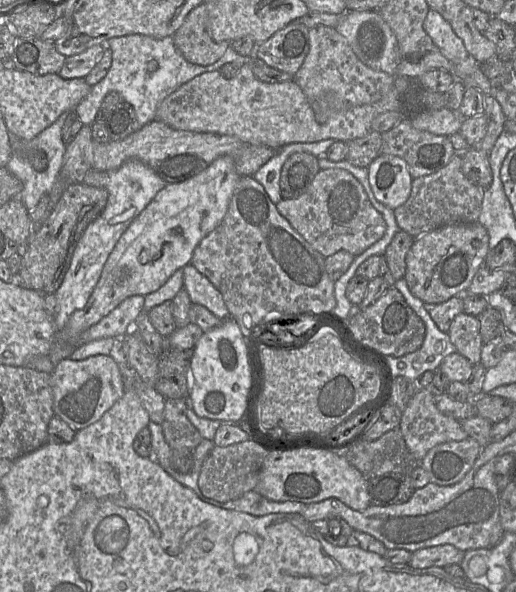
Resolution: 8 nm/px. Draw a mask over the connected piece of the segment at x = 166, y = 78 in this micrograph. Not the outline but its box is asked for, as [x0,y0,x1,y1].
[74,34,249,130]

